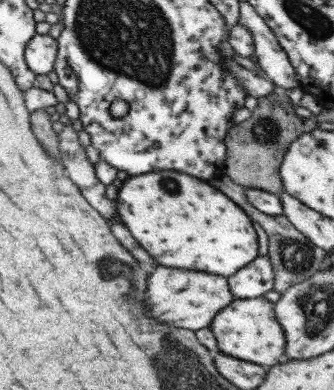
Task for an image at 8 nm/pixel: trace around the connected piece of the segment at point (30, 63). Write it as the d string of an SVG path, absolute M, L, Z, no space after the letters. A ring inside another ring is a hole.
M37 34L24 51L27 67L37 74L48 74L54 70L58 54L58 42L51 36Z

